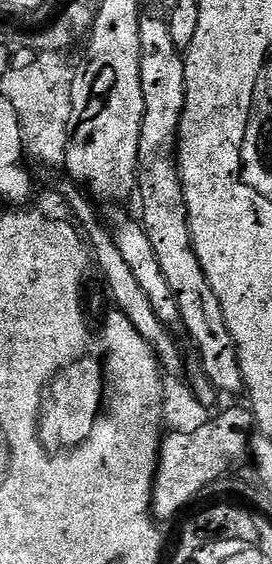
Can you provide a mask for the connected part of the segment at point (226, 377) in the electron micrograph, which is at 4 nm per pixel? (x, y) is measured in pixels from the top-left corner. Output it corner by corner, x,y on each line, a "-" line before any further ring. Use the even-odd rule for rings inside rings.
140,17
139,31
145,116
139,141
137,199
143,205
143,230
149,236
149,244
153,244
153,252
157,252
157,264
161,264
161,272
165,272
165,280
169,280
173,296
177,296
182,327
187,328
199,352
198,365
202,366
216,390
224,395
235,394
245,386
237,344
233,340
233,332
229,332
229,324
225,324
221,300
217,300
217,292
213,292
213,284
209,284
205,268
201,268
197,252
191,245
189,203
183,191
183,176
177,165
179,125
187,99
185,61
173,40
169,40
166,17

